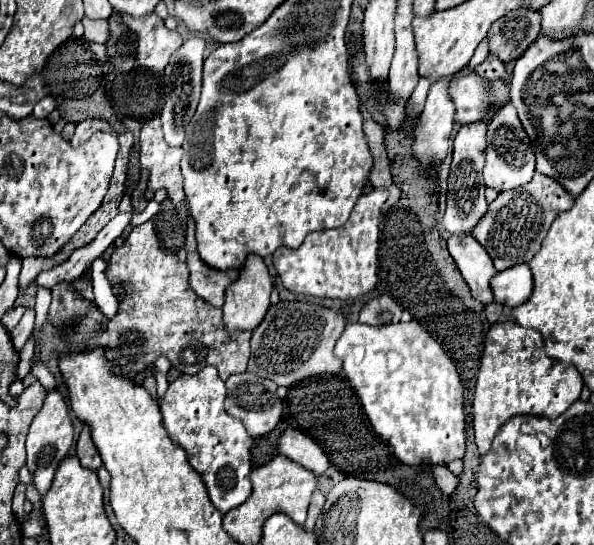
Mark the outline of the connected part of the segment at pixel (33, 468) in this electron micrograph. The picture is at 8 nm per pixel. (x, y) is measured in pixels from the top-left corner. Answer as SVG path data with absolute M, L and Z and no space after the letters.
M57 389L49 391L43 403L43 409L37 413L27 433L27 467L35 479L35 487L41 497L49 491L55 469L61 463L61 459L65 459L71 443L73 443L73 425L69 419L69 409Z

